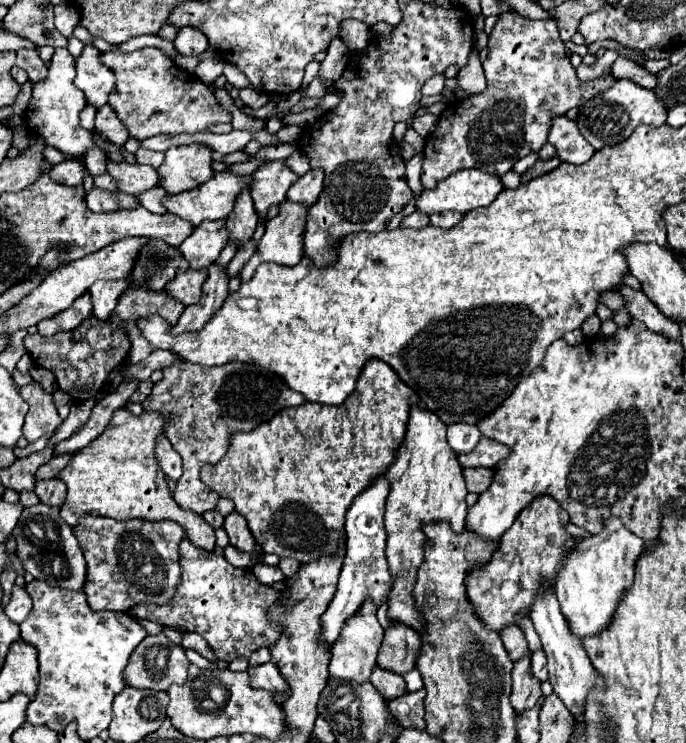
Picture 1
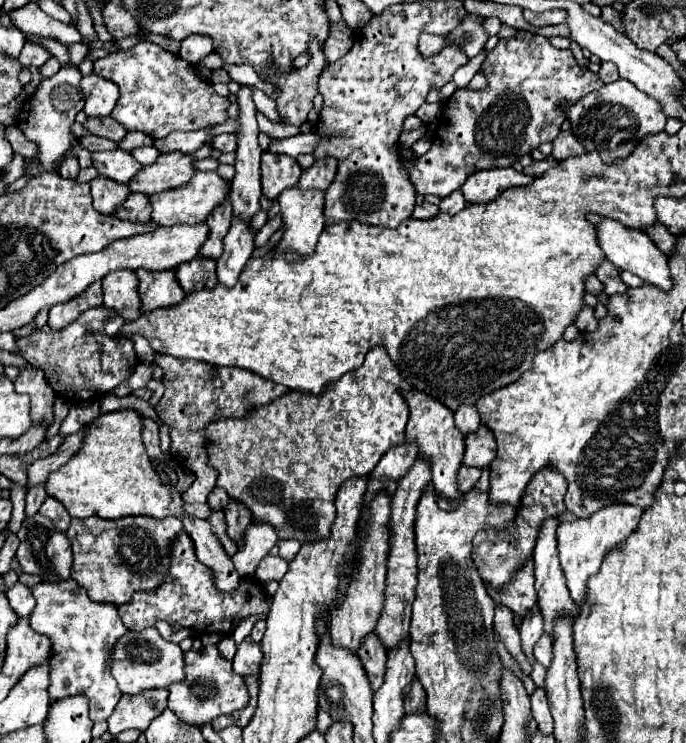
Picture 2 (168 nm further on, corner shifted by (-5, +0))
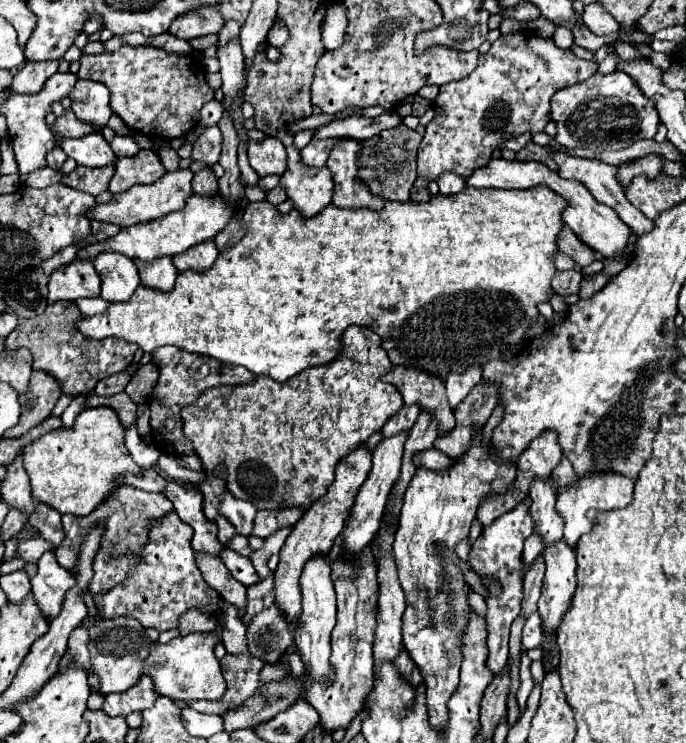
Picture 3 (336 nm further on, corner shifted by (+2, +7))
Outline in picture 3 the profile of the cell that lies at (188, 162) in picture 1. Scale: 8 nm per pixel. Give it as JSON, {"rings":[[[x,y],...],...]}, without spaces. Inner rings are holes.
{"rings":[[[138,151],[134,157],[124,157],[116,161],[116,171],[110,179],[108,191],[114,195],[130,189],[136,183],[154,183],[164,173],[166,169],[162,167],[154,151]]]}

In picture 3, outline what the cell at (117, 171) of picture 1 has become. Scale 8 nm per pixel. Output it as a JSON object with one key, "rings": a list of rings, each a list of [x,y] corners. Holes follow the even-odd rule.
{"rings":[[[90,133],[80,139],[62,139],[60,147],[64,153],[74,159],[78,165],[86,167],[102,167],[114,161],[114,153],[102,133]]]}

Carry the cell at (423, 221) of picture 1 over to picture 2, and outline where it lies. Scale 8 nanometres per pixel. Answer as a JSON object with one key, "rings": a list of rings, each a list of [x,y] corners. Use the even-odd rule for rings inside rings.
{"rings":[[[423,202],[421,206],[415,206],[413,218],[417,218],[417,220],[429,220],[429,218],[433,218],[437,214],[439,214],[439,206],[433,206],[433,204]]]}

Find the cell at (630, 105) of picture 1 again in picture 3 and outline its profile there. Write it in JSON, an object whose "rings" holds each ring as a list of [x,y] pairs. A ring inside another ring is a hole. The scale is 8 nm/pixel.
{"rings":[[[624,71],[610,75],[594,73],[590,79],[556,91],[550,99],[550,119],[556,123],[556,143],[564,147],[584,147],[596,153],[626,149],[640,139],[654,139],[660,125],[654,103]]]}

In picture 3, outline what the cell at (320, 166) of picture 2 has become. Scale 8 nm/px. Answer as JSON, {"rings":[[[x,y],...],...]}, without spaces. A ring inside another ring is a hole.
{"rings":[[[318,139],[318,141],[310,141],[302,151],[302,161],[310,167],[324,167],[328,161],[330,151],[334,149],[334,145],[338,145],[340,139]]]}

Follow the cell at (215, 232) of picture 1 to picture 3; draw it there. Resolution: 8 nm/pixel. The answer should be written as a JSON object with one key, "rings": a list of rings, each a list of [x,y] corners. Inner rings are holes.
{"rings":[[[204,167],[202,171],[198,171],[194,175],[192,191],[194,193],[206,193],[206,195],[214,195],[218,191],[218,179],[210,167]]]}

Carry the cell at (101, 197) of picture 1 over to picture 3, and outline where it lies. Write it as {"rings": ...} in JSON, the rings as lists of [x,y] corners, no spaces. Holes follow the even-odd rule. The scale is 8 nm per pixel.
{"rings":[[[108,163],[104,167],[76,167],[72,173],[64,175],[62,177],[62,185],[68,185],[68,187],[74,187],[78,191],[86,191],[90,195],[98,195],[102,191],[108,189],[108,183],[110,183],[110,177],[114,175],[114,165]]]}

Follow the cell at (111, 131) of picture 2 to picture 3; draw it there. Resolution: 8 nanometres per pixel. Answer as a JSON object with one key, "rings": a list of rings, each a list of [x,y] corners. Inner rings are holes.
{"rings":[[[66,109],[60,117],[56,117],[56,121],[50,125],[50,131],[60,133],[62,137],[82,137],[88,135],[92,131],[100,131],[100,129],[90,129],[90,125],[82,125],[82,121],[78,121],[74,117],[74,113],[70,113],[70,109]]]}

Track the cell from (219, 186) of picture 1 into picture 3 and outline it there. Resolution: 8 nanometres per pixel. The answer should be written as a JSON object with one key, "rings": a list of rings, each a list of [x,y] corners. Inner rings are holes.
{"rings":[[[180,169],[180,171],[174,171],[174,173],[166,173],[156,183],[134,185],[124,193],[112,195],[112,199],[108,203],[94,205],[92,209],[86,211],[86,217],[94,219],[94,221],[102,221],[102,223],[112,223],[112,225],[118,225],[118,227],[130,227],[130,225],[136,225],[136,223],[142,223],[142,221],[152,221],[156,217],[162,217],[170,211],[178,211],[178,209],[184,207],[186,199],[192,193],[192,185],[190,185],[192,177],[194,177],[194,173],[190,169]]]}

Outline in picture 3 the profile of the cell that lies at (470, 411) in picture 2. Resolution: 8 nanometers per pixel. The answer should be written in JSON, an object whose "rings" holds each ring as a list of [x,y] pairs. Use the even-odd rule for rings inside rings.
{"rings":[[[468,367],[462,373],[450,373],[446,377],[446,395],[448,395],[450,407],[456,407],[462,399],[466,399],[470,389],[476,383],[480,383],[480,379],[482,379],[482,369],[480,367]]]}

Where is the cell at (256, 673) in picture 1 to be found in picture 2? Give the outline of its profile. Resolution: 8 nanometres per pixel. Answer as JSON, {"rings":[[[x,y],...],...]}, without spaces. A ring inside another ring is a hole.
{"rings":[[[245,638],[233,658],[233,670],[239,676],[255,676],[261,668],[261,662],[263,662],[263,652],[259,644],[253,644],[249,638]]]}

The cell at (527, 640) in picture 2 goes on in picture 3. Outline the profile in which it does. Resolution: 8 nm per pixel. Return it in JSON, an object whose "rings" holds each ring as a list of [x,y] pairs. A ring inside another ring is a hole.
{"rings":[[[536,557],[530,569],[524,575],[524,601],[522,601],[522,615],[528,617],[536,611],[538,597],[542,591],[542,579],[544,579],[544,557]]]}

